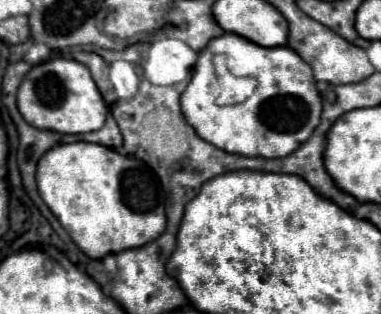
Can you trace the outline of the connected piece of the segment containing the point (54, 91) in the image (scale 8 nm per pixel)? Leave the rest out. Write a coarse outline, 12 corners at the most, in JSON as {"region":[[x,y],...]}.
{"region":[[58,57],[18,89],[30,125],[88,133],[108,107],[88,67]]}

